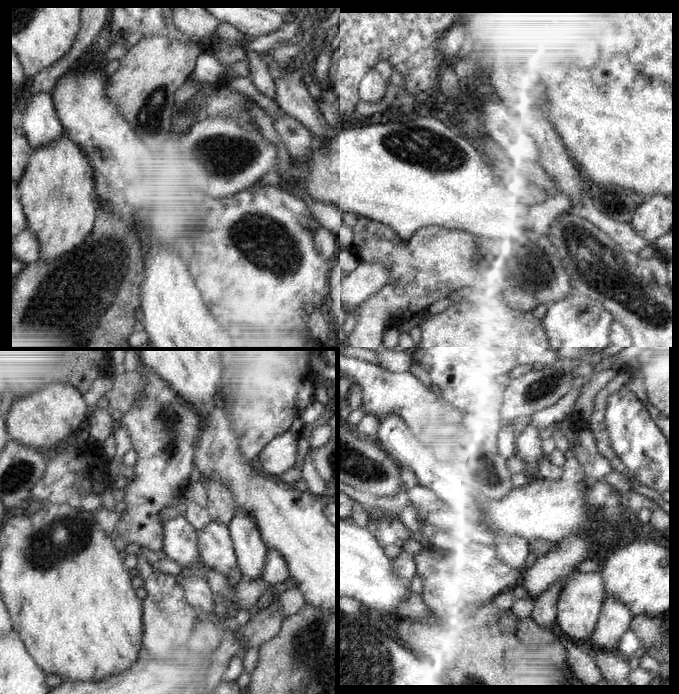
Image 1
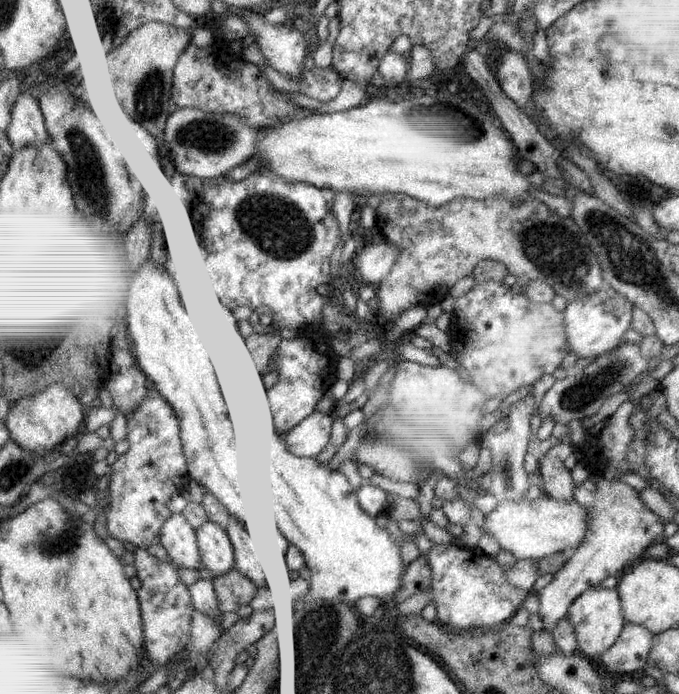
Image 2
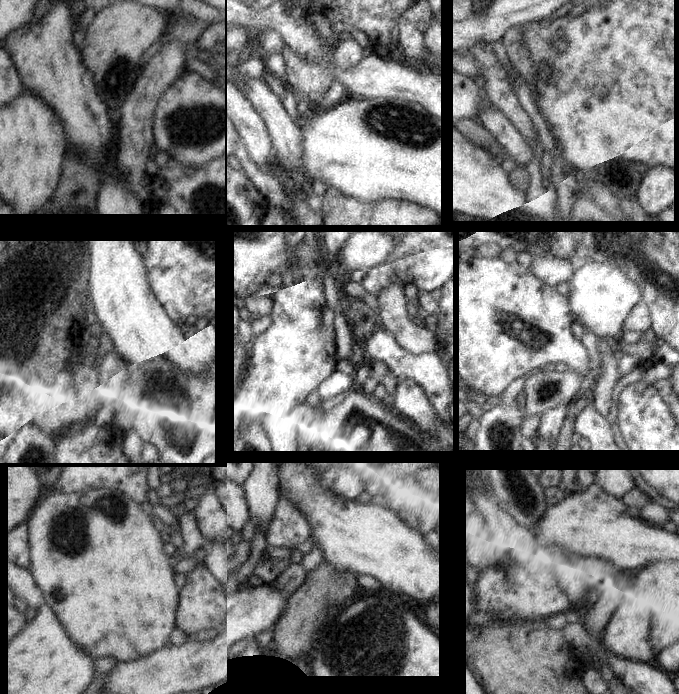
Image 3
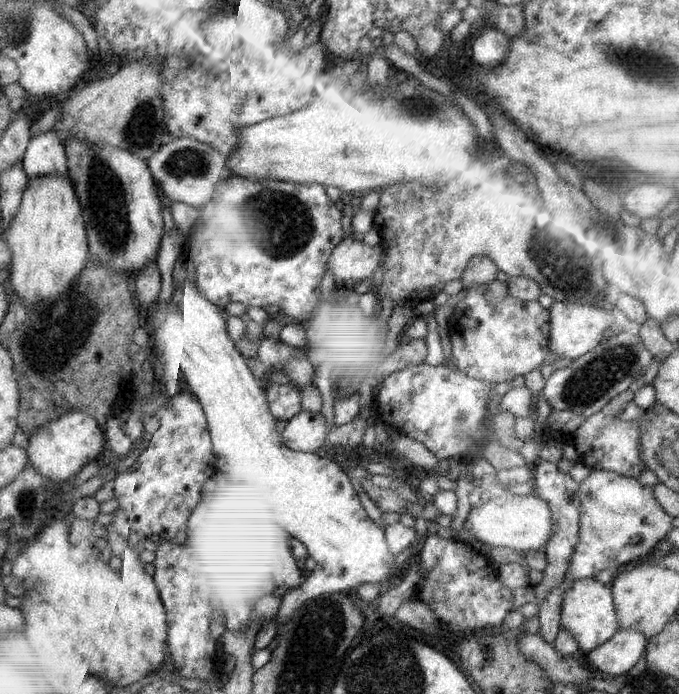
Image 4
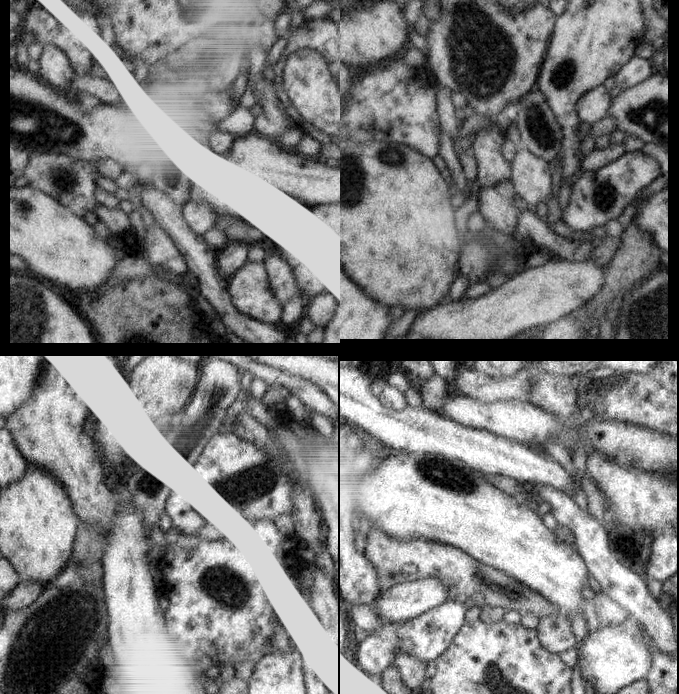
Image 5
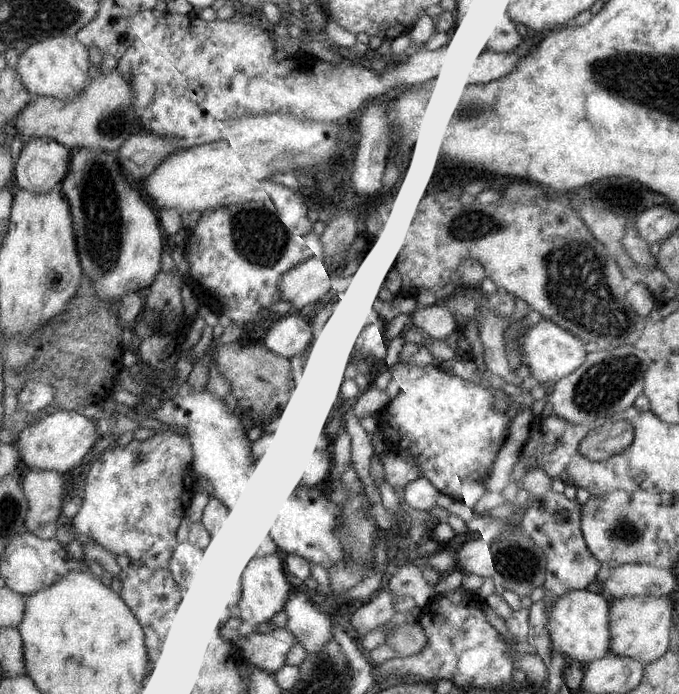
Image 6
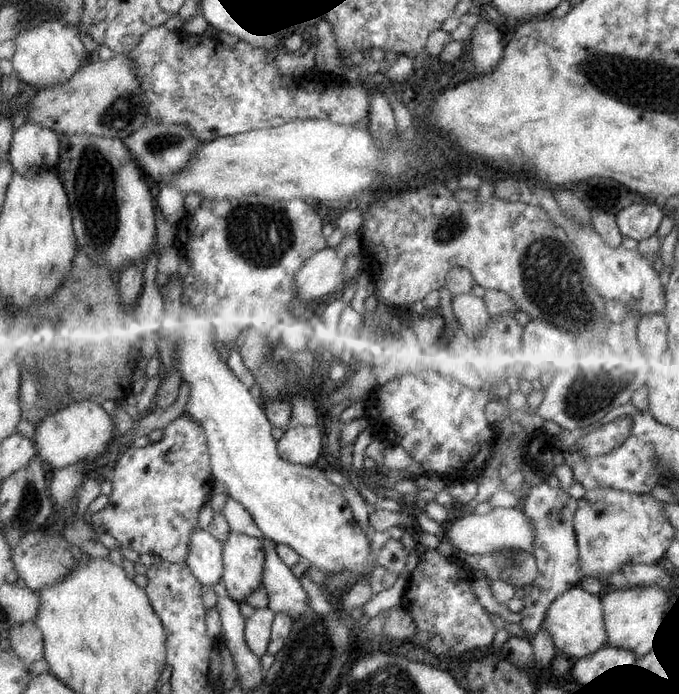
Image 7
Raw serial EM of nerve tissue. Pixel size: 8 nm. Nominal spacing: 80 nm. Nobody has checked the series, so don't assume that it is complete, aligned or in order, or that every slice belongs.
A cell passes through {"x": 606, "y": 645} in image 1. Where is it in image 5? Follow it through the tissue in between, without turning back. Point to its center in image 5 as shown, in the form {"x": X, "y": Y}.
{"x": 284, "y": 284}

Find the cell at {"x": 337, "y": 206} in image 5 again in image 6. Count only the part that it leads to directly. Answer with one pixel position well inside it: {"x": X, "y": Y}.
{"x": 642, "y": 627}

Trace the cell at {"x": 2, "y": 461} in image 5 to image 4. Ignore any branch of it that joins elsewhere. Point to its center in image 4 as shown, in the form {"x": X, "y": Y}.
{"x": 46, "y": 156}

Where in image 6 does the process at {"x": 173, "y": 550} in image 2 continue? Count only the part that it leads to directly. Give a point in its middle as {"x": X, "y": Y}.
{"x": 190, "y": 565}

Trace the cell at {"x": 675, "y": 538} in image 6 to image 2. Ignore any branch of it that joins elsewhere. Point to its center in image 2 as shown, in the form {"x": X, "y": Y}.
{"x": 620, "y": 526}

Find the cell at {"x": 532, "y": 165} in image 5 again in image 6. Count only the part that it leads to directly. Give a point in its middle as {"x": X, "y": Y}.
{"x": 266, "y": 591}

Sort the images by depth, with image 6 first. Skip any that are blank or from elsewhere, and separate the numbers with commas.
6, 7, 4, 2, 1, 3, 5

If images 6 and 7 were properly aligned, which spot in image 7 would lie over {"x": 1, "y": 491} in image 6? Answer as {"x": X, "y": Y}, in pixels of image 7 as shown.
{"x": 24, "y": 491}

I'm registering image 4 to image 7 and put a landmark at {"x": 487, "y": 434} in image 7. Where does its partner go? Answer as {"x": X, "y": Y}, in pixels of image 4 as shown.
{"x": 491, "y": 423}

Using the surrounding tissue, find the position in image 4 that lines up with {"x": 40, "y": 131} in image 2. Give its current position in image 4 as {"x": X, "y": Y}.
{"x": 55, "y": 149}

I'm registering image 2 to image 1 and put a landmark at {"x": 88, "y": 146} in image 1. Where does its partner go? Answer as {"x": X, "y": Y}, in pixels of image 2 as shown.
{"x": 66, "y": 133}

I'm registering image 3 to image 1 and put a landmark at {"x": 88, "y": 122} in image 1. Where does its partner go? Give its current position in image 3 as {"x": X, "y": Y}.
{"x": 52, "y": 91}

